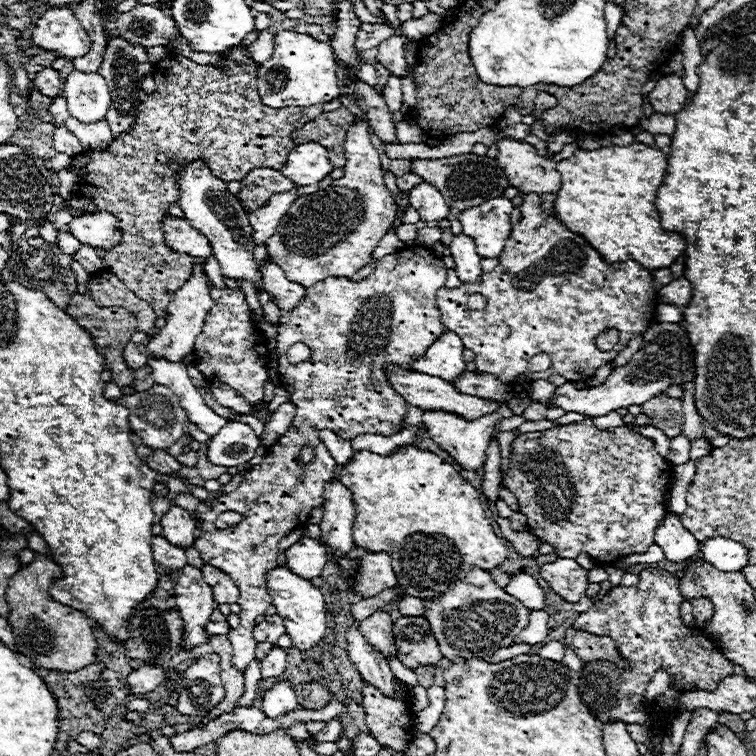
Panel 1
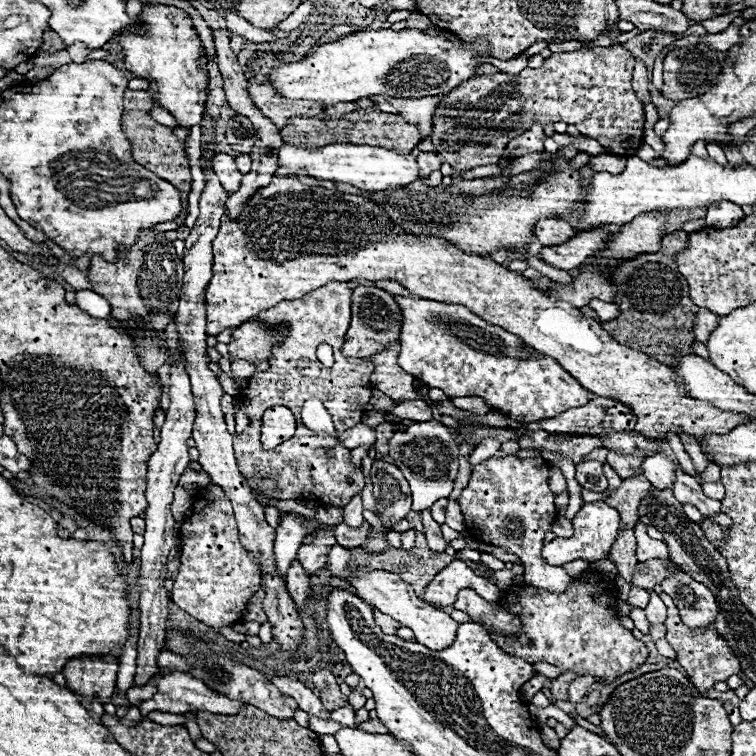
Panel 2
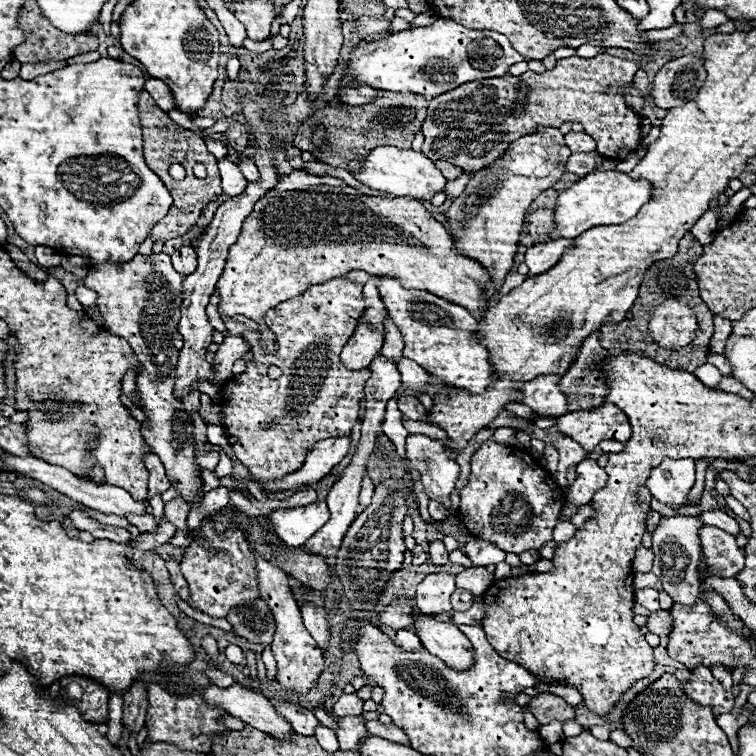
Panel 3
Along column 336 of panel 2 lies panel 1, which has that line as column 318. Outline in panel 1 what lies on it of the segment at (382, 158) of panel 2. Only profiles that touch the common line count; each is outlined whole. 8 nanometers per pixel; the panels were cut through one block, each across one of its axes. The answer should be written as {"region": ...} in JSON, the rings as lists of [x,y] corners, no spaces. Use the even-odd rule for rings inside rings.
{"region":[[[308,142],[296,146],[288,154],[288,162],[282,168],[282,174],[298,186],[308,186],[308,184],[318,184],[332,170],[334,166],[328,160],[326,148],[316,142]]]}

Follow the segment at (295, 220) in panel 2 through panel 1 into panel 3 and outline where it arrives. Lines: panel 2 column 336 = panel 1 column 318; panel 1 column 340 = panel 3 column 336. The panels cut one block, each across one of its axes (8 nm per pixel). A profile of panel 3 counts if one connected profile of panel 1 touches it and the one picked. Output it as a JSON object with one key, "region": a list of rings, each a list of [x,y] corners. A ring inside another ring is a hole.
{"region":[[[294,170],[290,180],[278,180],[276,188],[270,190],[264,198],[254,204],[254,210],[242,224],[242,232],[236,244],[230,248],[226,268],[218,280],[220,290],[220,314],[236,316],[242,314],[260,324],[260,344],[264,352],[276,350],[276,336],[266,332],[264,316],[270,308],[278,306],[284,300],[290,300],[302,294],[306,288],[314,284],[322,284],[330,278],[342,278],[352,270],[364,270],[372,276],[394,276],[406,288],[428,290],[444,300],[460,304],[474,310],[488,308],[488,300],[484,300],[484,286],[490,282],[486,270],[474,260],[460,256],[452,250],[452,238],[448,230],[432,218],[432,214],[414,198],[406,196],[402,200],[394,196],[366,196],[356,188],[346,186],[344,180],[332,176],[316,176],[304,170]],[[314,186],[342,186],[342,196],[286,196],[286,192],[314,192]]]}

